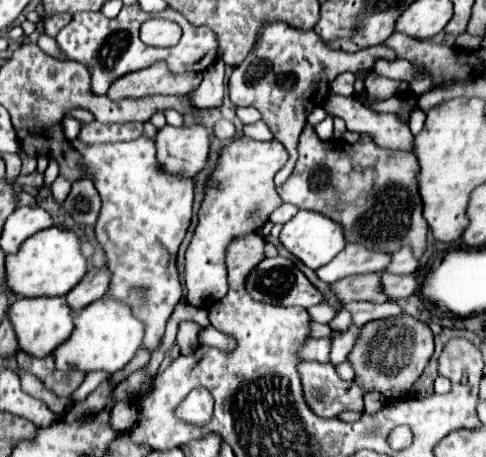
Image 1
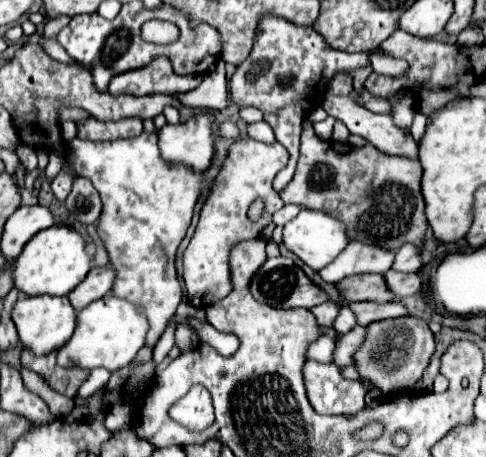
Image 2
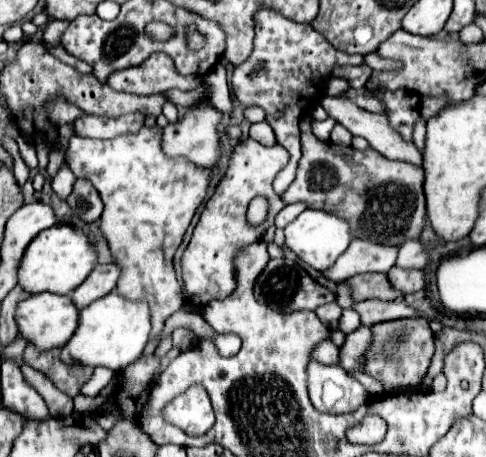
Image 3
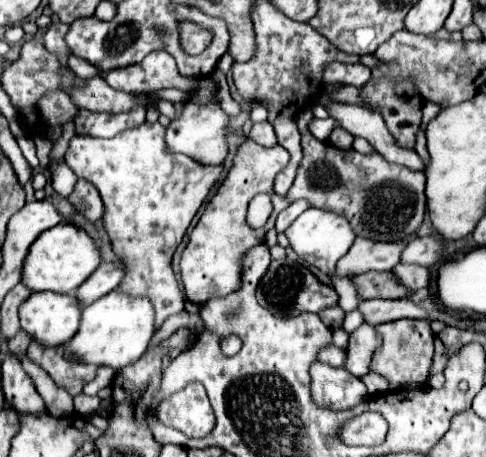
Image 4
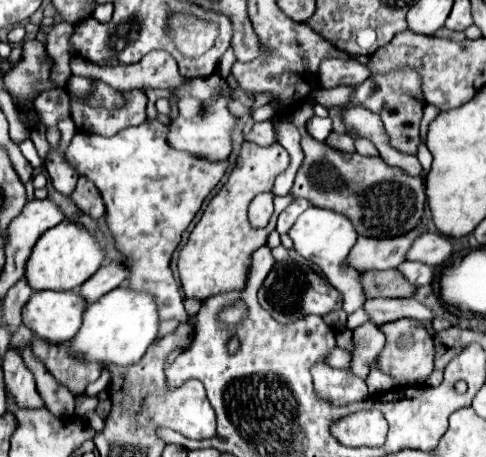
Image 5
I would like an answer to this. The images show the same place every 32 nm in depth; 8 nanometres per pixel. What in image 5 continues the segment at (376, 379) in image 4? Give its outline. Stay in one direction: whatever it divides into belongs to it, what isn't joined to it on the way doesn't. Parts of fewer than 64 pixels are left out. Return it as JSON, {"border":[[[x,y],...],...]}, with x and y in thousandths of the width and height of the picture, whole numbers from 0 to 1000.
{"border":[[[761,810],[761,818],[753,823],[749,836],[757,840],[757,853],[765,867],[774,867],[778,858],[794,858],[794,853],[802,853],[802,845],[811,845],[811,832],[778,810]]]}

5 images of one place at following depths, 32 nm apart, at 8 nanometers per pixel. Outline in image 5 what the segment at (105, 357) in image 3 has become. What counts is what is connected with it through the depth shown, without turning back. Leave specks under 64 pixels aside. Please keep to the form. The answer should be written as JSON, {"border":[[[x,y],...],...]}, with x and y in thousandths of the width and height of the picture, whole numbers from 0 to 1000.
{"border":[[[255,626],[214,643],[173,678],[165,726],[144,744],[148,779],[206,796],[280,796],[325,735],[325,683],[309,643],[284,643]]]}

